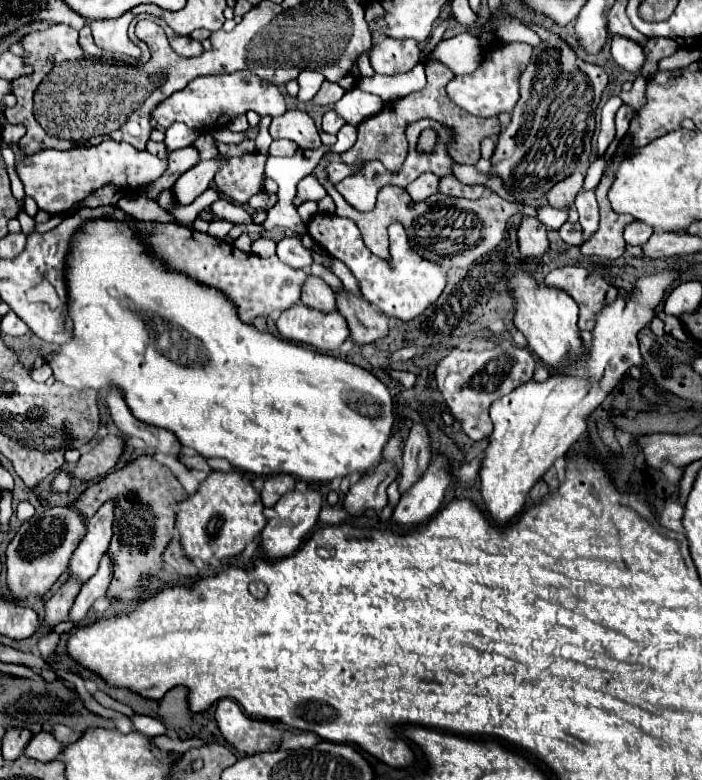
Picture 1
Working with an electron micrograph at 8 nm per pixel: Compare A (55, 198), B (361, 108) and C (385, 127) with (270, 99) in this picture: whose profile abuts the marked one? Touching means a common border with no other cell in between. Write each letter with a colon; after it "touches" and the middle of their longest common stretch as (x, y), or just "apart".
A: touches (184, 124)
B: apart
C: apart

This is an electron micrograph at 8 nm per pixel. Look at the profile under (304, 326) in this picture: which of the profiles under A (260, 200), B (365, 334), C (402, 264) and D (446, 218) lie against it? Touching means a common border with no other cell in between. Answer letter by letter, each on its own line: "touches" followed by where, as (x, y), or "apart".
A: apart
B: touches (345, 321)
C: apart
D: apart

